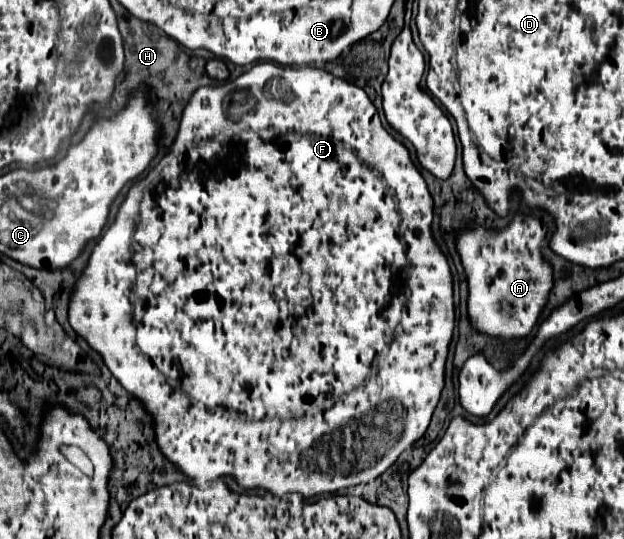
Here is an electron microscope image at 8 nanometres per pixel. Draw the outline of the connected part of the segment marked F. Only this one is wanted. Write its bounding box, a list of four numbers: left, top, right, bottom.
[69,62,455,500]

